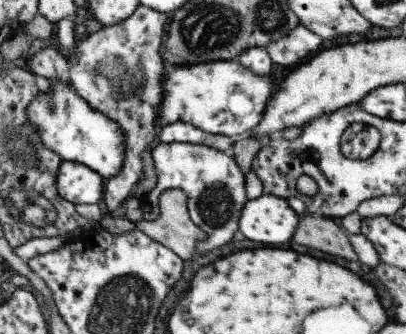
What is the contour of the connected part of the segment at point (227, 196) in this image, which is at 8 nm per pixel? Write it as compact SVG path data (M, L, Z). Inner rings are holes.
M156 142L150 153L157 182L139 198L142 219L151 222L159 217L157 199L162 191L181 189L185 193L189 219L199 231L205 233L205 239L195 243L195 253L206 253L229 243L233 232L238 230L237 217L247 202L243 173L230 152L191 143Z

